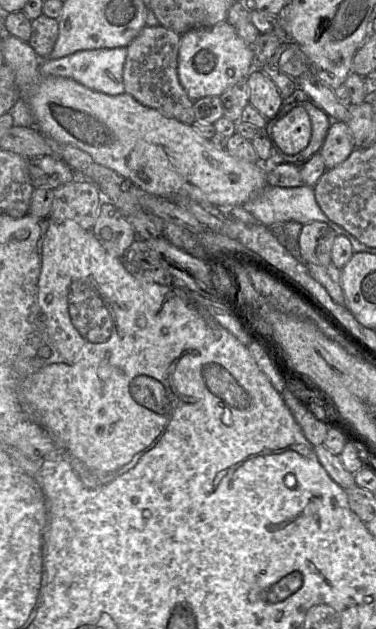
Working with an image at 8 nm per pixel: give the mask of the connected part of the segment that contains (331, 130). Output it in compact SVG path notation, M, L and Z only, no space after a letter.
M332 121L327 129L324 144L319 151L326 169L332 169L344 162L354 149L354 138L347 124Z

